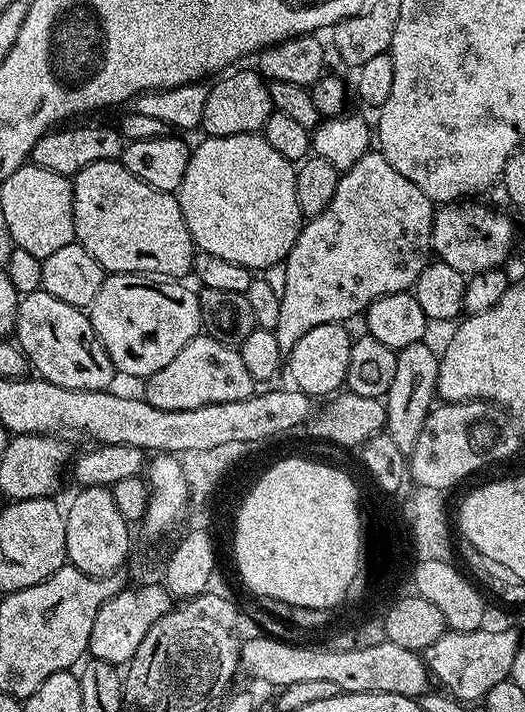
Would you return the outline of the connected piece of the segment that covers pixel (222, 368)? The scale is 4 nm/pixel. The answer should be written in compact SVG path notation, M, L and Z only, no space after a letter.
M198 334L162 370L143 381L143 399L158 410L194 410L211 404L238 402L254 395L250 370L242 363L239 351L231 344L207 334Z

